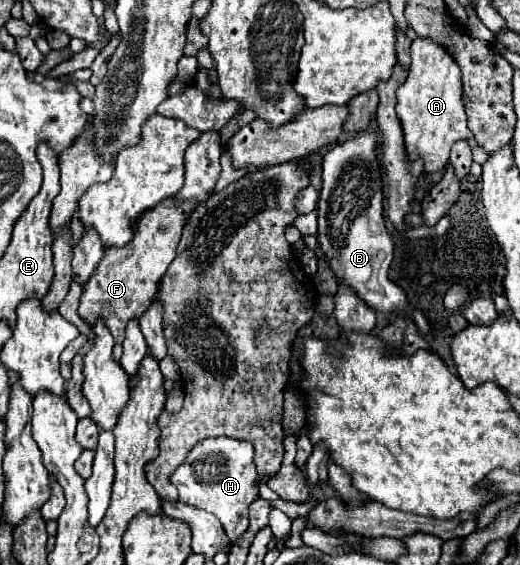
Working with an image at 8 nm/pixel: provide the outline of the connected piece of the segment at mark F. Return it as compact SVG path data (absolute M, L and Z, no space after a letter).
M174 197L158 203L158 207L146 211L138 219L134 239L122 249L104 249L104 259L98 263L96 273L84 285L80 297L78 315L88 324L93 325L99 317L110 329L116 343L124 341L124 329L130 319L140 317L150 305L158 283L166 273L168 265L176 257L184 221L196 203L178 203Z

